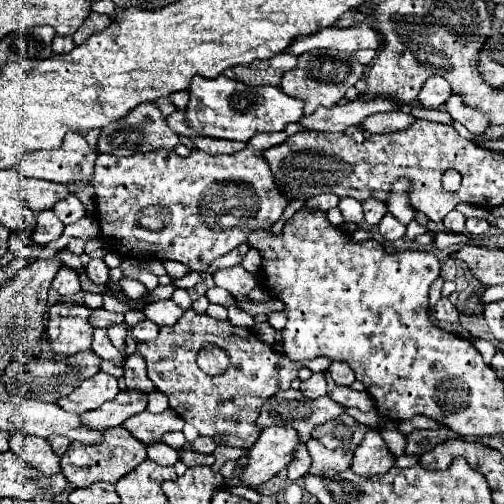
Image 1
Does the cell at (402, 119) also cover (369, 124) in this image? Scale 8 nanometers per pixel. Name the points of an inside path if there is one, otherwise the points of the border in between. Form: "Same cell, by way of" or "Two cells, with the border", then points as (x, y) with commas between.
Same cell, by way of (385, 122)

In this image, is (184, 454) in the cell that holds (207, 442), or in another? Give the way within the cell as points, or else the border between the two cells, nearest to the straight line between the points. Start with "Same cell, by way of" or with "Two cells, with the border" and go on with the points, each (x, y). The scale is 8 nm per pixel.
Two cells, with the border (187, 447), (194, 449), (199, 453), (205, 453), (205, 455), (213, 454)

